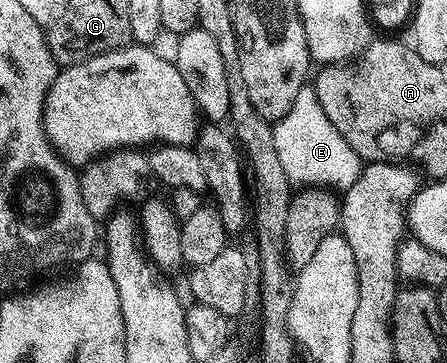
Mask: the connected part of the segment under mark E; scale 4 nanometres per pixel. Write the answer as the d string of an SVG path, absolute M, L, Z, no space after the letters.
M305 85L300 89L297 97L293 97L289 113L285 113L274 128L277 158L293 185L303 189L334 189L343 193L357 181L361 170L359 154L352 149L349 141L345 141L345 137L341 137L341 133L337 133L337 129L333 129L333 121L325 117L325 109L321 109L317 101L314 86Z

